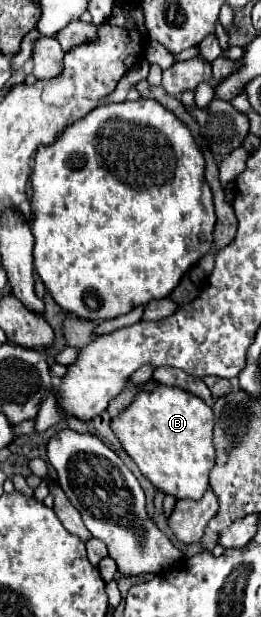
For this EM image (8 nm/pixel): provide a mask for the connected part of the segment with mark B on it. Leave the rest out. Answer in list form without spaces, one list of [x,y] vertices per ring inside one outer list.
[[[155,383],[153,391],[139,389],[129,407],[125,407],[117,417],[111,419],[111,429],[121,441],[127,455],[137,463],[141,473],[163,493],[175,495],[177,499],[191,497],[201,499],[205,489],[209,487],[209,471],[215,465],[215,449],[211,443],[213,435],[213,411],[211,407],[179,387],[167,387],[163,383]]]

